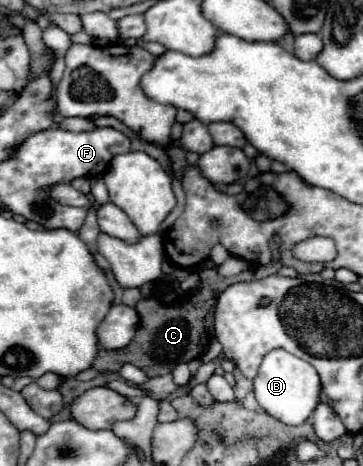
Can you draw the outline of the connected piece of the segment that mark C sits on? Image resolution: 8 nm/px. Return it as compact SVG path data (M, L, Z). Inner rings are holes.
M202 270L202 284L198 286L192 302L186 302L182 306L162 306L156 300L140 300L136 310L140 314L140 328L134 336L134 340L124 350L100 350L94 360L94 368L98 372L118 372L118 368L126 362L138 366L142 372L146 372L148 378L170 374L176 364L190 362L194 358L200 358L208 346L206 332L204 332L204 318L214 308L214 298L218 294L218 282L226 280L218 276L216 270Z

